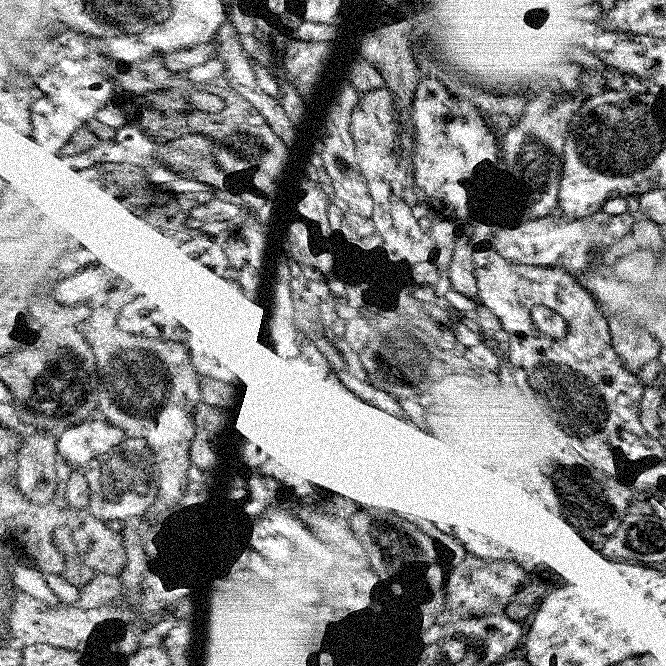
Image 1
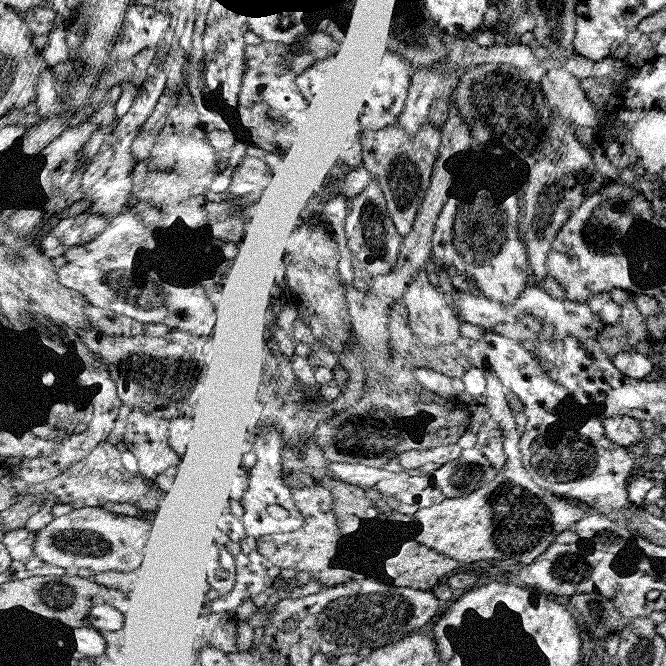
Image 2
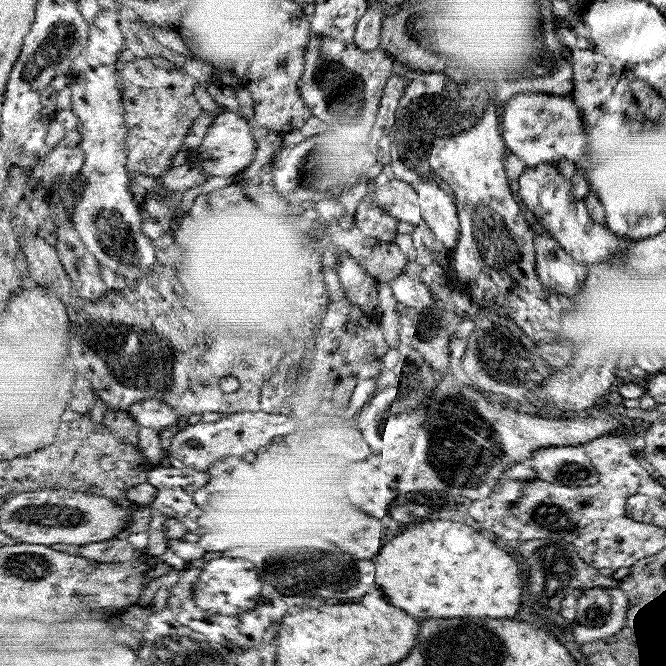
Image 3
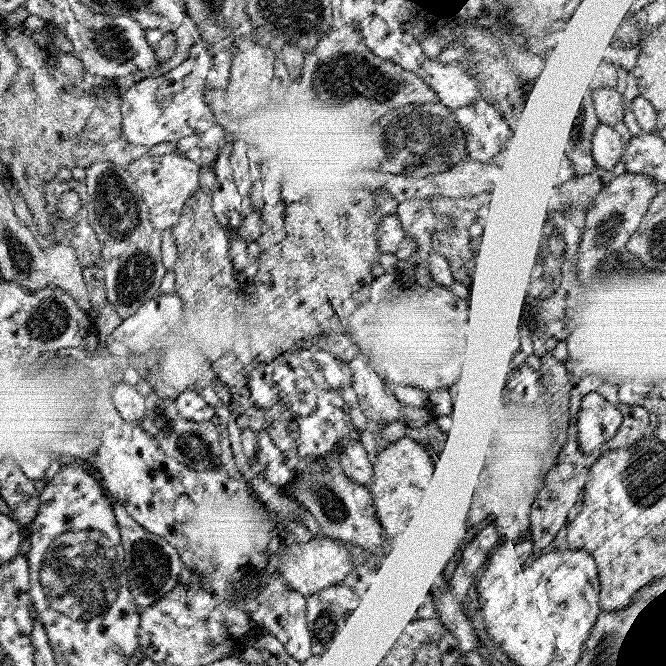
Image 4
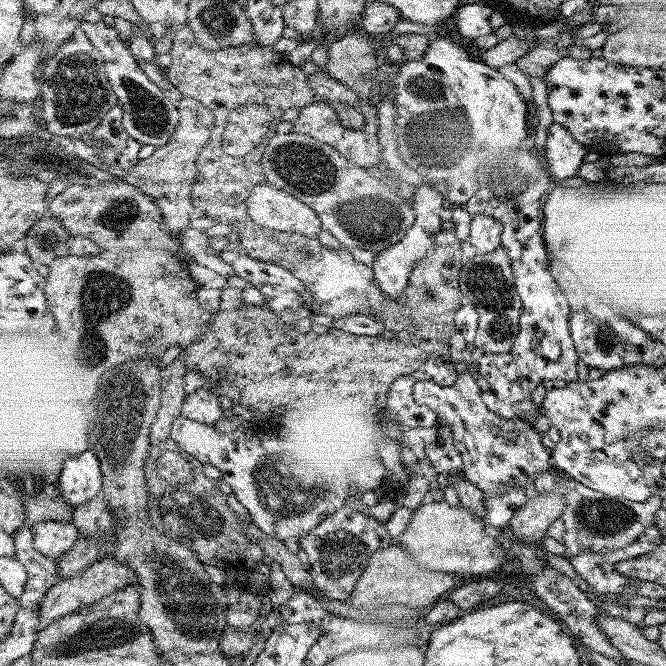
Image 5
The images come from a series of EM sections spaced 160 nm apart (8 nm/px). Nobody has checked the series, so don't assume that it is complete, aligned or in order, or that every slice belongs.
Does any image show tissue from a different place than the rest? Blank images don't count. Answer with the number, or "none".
none

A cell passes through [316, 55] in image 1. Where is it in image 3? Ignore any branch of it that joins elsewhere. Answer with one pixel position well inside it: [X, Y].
[277, 74]

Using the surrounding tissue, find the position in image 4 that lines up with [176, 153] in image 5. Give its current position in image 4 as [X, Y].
[134, 69]

